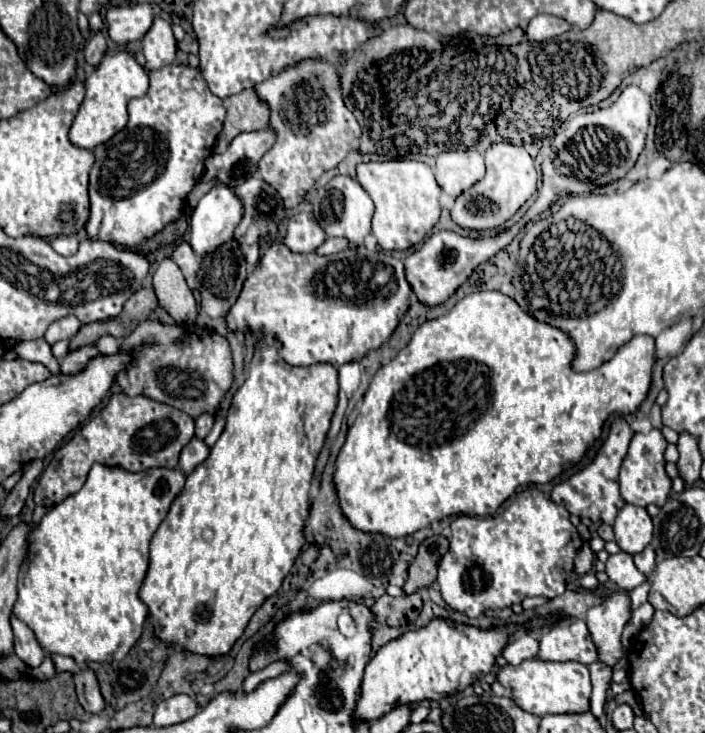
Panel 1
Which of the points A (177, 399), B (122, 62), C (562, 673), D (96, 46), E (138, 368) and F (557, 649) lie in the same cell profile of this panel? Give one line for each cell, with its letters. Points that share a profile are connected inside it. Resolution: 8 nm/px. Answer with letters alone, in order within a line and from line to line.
A E
B
C
D
F

